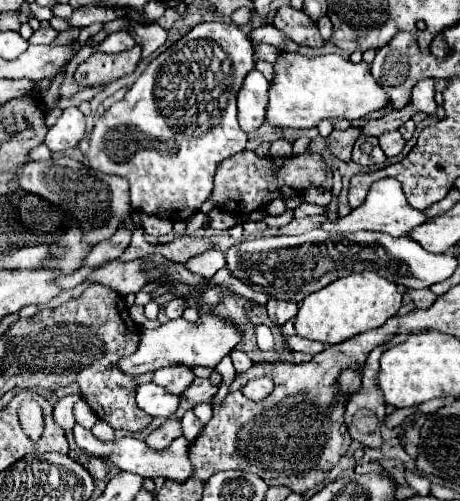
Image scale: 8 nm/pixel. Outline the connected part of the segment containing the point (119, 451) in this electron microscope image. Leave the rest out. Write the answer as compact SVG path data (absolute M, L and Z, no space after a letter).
M74 425L74 437L76 437L76 443L78 447L82 447L84 451L88 451L90 455L96 455L96 457L108 457L112 459L112 463L116 467L120 467L122 471L130 471L130 473L136 473L136 475L142 475L144 479L156 479L156 477L162 477L162 479L170 479L170 481L176 481L176 483L184 483L192 477L192 463L188 459L188 449L190 449L190 443L184 439L184 437L178 437L174 439L166 449L152 449L148 447L144 441L140 439L134 439L134 437L124 437L120 441L112 441L112 443L102 443L98 441L90 429L84 429L82 425Z

